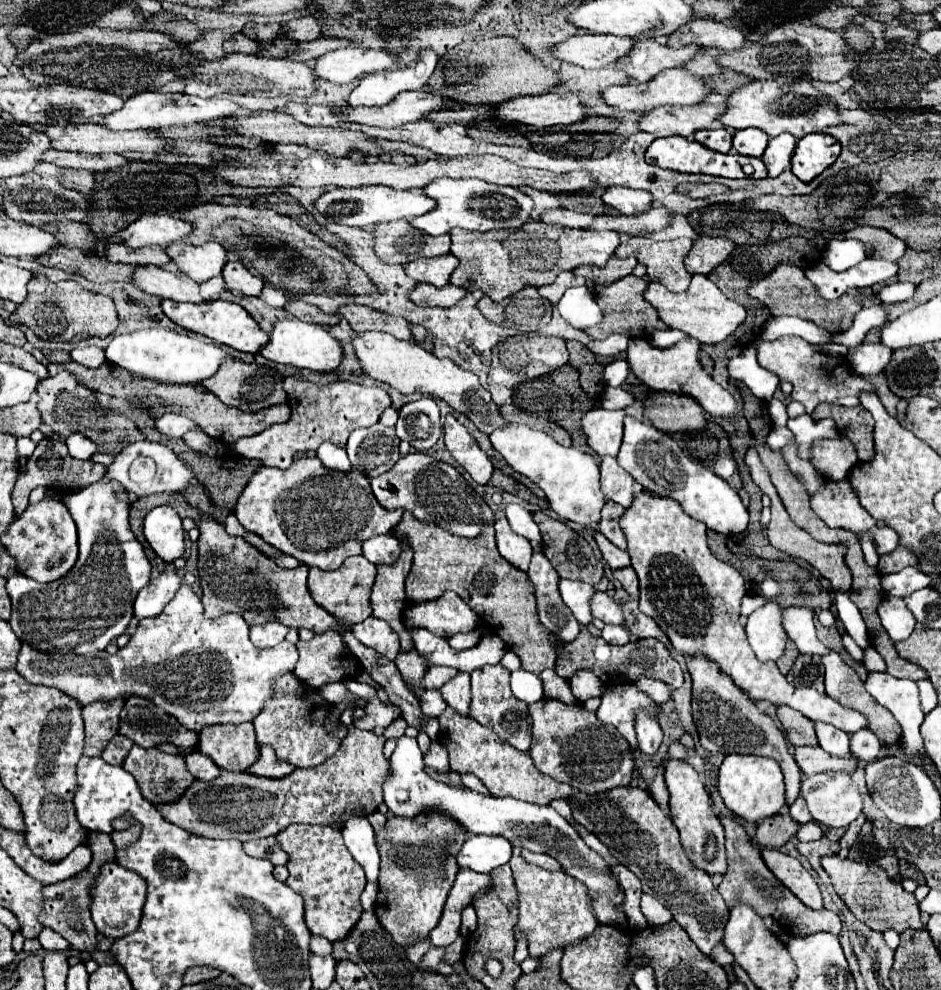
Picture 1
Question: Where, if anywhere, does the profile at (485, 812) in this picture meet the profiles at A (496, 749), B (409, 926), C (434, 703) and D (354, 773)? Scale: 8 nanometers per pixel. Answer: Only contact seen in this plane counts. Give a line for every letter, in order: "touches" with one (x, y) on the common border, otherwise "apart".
A: touches (520, 800)
B: touches (434, 810)
C: apart
D: touches (386, 779)

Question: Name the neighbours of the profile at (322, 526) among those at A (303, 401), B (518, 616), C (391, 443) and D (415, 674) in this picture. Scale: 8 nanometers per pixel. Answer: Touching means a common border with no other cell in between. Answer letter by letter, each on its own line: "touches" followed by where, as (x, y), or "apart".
A: touches (278, 467)
B: touches (399, 521)
C: touches (361, 472)
D: apart

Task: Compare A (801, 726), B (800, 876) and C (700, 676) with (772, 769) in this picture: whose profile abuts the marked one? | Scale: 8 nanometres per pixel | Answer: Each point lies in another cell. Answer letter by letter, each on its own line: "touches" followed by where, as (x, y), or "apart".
A: apart
B: apart
C: touches (776, 762)

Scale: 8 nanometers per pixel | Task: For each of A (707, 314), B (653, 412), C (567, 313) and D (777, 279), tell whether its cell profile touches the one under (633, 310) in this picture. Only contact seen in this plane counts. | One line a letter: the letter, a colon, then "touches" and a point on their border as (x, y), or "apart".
A: touches (653, 306)
B: apart
C: touches (601, 311)
D: apart

